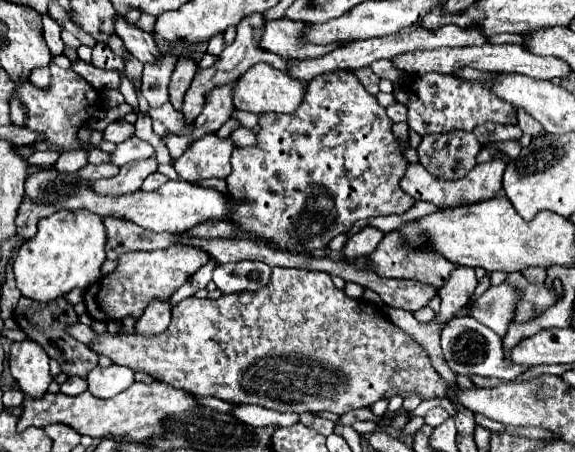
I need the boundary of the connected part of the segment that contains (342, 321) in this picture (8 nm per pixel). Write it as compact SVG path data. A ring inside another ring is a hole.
M273 268L271 282L267 286L263 286L261 290L257 290L249 304L245 304L241 300L241 294L229 294L229 296L221 296L217 300L195 298L195 296L185 298L177 304L177 308L173 308L171 324L163 334L159 334L155 338L143 338L139 334L113 336L113 334L105 332L105 334L97 336L97 340L91 344L91 348L97 350L97 354L109 356L119 366L133 368L135 372L145 372L145 374L153 376L155 380L161 380L161 382L167 382L171 386L183 388L187 392L193 392L195 396L215 396L215 398L221 398L225 402L257 404L257 406L265 406L265 408L271 408L271 410L277 410L277 412L297 412L297 414L301 414L301 412L329 410L329 412L341 416L349 410L371 406L379 398L393 398L395 394L407 396L411 392L419 392L423 398L449 396L447 390L445 390L445 382L441 382L441 378L437 378L437 372L433 370L433 366L429 366L429 358L425 358L425 350L421 350L421 346L417 346L417 342L413 342L413 338L409 338L403 330L397 330L397 326L393 326L393 322L389 322L389 318L381 310L377 310L375 306L367 304L365 300L349 298L343 290L337 290L333 286L329 274L317 272L317 270L305 270L305 268Z

